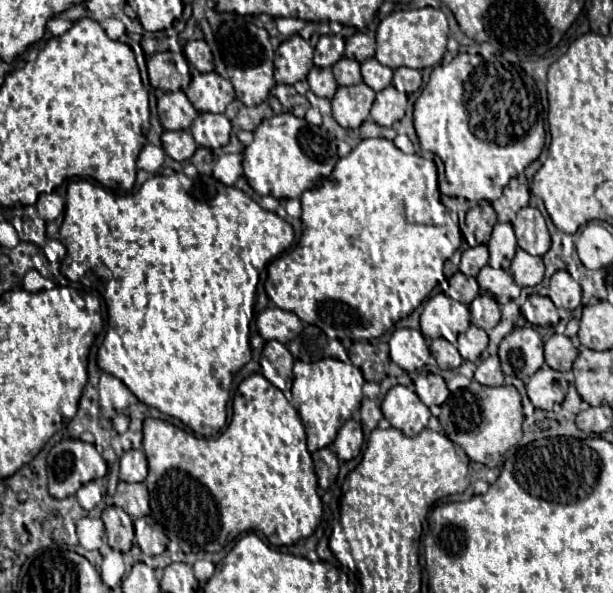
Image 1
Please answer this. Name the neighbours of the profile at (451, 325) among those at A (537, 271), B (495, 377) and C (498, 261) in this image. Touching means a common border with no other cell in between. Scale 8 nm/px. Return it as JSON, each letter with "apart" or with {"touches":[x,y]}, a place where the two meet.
{"A":"apart","B":"apart","C":"apart"}

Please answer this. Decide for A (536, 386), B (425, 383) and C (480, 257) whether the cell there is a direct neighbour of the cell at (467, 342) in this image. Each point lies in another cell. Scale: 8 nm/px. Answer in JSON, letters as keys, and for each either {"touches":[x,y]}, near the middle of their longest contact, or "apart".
{"A":"apart","B":"apart","C":"apart"}

